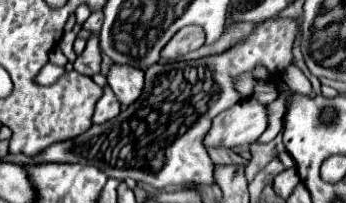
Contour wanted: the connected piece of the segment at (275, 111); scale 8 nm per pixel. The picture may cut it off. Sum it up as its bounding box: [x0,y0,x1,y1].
[258,93,286,143]

